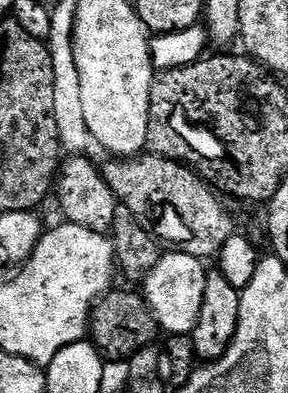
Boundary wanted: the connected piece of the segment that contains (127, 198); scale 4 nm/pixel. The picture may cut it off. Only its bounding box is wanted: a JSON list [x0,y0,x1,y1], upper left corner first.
[101,152,237,260]

